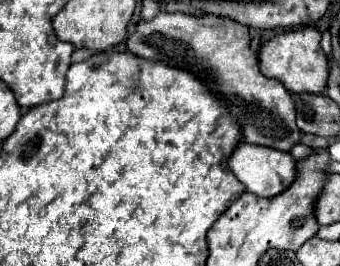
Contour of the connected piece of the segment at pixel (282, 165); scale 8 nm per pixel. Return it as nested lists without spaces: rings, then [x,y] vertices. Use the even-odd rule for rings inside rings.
[[[239,142],[233,150],[233,154],[227,158],[227,164],[229,164],[231,172],[237,176],[237,180],[245,186],[247,192],[253,192],[263,198],[267,198],[267,196],[271,198],[271,196],[283,192],[295,178],[295,158],[291,158],[291,154],[287,154],[287,152],[267,148],[267,146]]]

